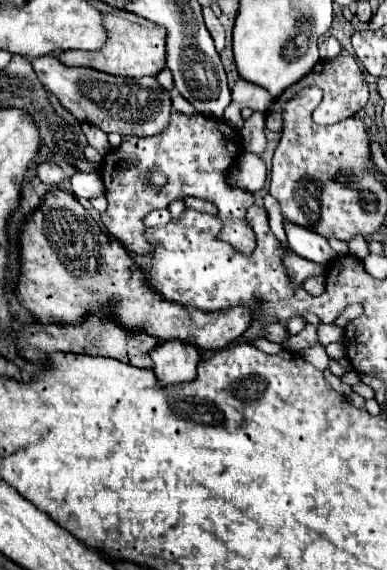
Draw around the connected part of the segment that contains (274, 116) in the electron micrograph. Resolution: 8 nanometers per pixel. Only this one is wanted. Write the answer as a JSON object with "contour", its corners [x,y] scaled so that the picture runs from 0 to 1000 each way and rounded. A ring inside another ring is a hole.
{"contour":[[[886,86],[886,89],[871,96],[871,104],[824,107],[824,111],[809,118],[809,125],[804,125],[798,132],[788,132],[778,142],[767,142],[762,149],[752,149],[742,160],[726,163],[726,170],[716,170],[716,174],[695,184],[695,191],[690,191],[690,198],[685,198],[685,223],[690,223],[695,230],[726,230],[726,226],[731,226],[731,205],[726,205],[726,198],[731,198],[736,181],[742,181],[767,160],[778,160],[778,156],[793,153],[793,149],[819,149],[819,153],[835,156],[835,174],[829,174],[829,181],[819,184],[814,198],[809,198],[809,212],[814,212],[819,219],[860,219],[860,216],[871,216],[871,212],[881,212],[881,209],[912,205],[922,195],[933,195],[933,191],[943,188],[948,170],[953,170],[953,156],[948,156],[938,125],[928,121],[917,100],[912,100],[902,89]]]}

